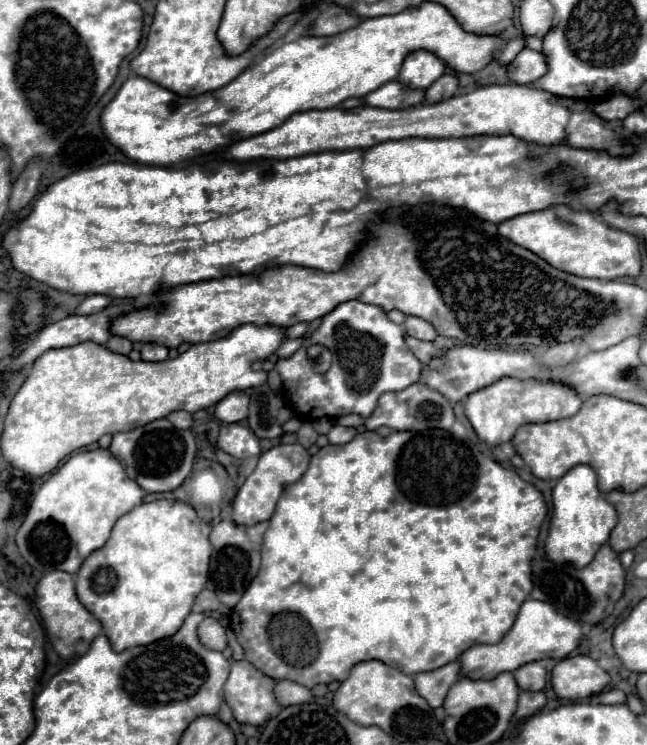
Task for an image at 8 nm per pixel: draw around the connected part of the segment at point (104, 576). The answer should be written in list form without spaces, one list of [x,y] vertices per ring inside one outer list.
[[[168,499],[142,503],[122,515],[116,521],[106,545],[90,553],[90,557],[82,563],[76,573],[76,595],[84,601],[84,605],[88,605],[88,609],[92,609],[92,613],[96,613],[96,617],[100,617],[112,649],[124,651],[136,645],[150,645],[152,641],[172,637],[172,633],[176,633],[176,629],[184,623],[184,617],[192,611],[192,603],[204,589],[204,581],[208,577],[210,553],[212,545],[208,537],[202,535],[200,519],[192,505]]]

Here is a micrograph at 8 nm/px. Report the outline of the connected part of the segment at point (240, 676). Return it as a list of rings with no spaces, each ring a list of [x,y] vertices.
[[[240,659],[240,661],[232,661],[232,667],[230,667],[230,675],[226,679],[226,685],[224,685],[224,699],[228,703],[228,707],[232,709],[234,717],[238,723],[244,723],[244,725],[262,725],[266,723],[270,717],[274,717],[276,713],[280,713],[280,703],[276,701],[276,695],[274,695],[274,685],[276,681],[268,675],[264,675],[262,671],[258,671],[252,663],[248,663],[246,659]]]

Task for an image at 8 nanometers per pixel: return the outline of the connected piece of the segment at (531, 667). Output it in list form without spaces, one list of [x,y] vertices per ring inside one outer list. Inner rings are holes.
[[[526,663],[514,671],[514,677],[522,691],[542,691],[546,685],[546,669],[538,663]]]

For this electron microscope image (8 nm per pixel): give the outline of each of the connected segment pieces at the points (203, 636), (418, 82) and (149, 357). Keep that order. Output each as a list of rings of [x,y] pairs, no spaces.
[[[204,617],[204,621],[200,623],[200,629],[198,629],[198,637],[200,637],[202,645],[206,645],[208,649],[224,651],[224,647],[228,645],[226,629],[220,623],[220,619],[214,619],[214,617]]]
[[[412,51],[400,69],[398,81],[408,85],[410,89],[428,89],[438,77],[442,77],[446,71],[444,61],[438,59],[430,51]]]
[[[144,343],[142,349],[142,361],[164,361],[168,359],[168,349],[158,343]]]

